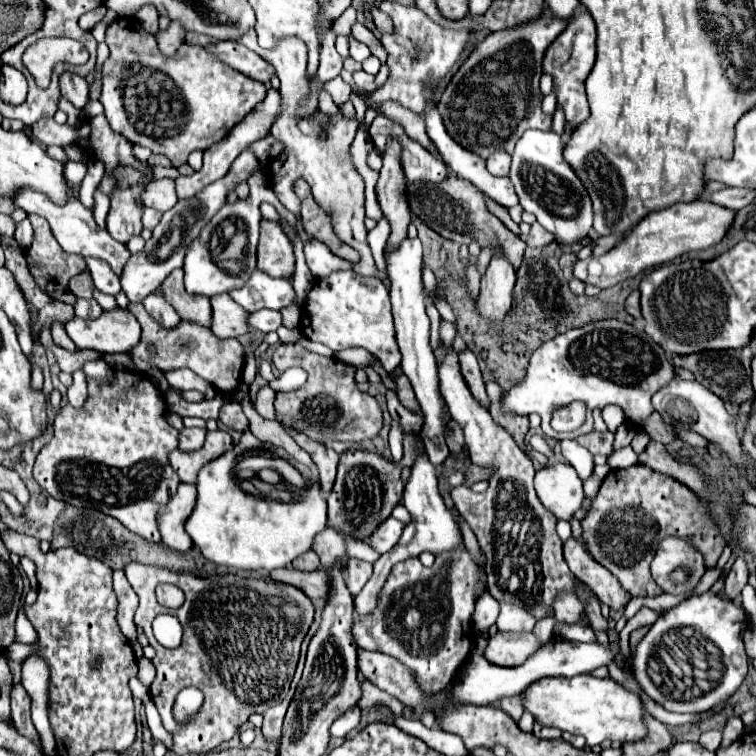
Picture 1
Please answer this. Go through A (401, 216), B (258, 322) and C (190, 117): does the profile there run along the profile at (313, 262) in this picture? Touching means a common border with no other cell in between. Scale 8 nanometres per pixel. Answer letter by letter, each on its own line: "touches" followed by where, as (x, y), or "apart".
A: apart
B: apart
C: apart

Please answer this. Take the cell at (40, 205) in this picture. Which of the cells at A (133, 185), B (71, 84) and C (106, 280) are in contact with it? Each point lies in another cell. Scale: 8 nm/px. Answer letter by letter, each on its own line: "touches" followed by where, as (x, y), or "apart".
A: touches (114, 238)
B: apart
C: touches (104, 261)

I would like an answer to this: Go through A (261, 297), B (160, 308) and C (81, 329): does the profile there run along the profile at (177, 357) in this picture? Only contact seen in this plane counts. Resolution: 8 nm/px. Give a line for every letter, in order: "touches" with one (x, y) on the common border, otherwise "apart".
A: apart
B: touches (158, 321)
C: touches (139, 328)

